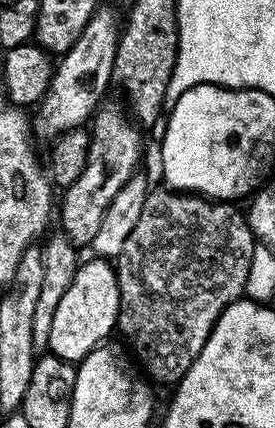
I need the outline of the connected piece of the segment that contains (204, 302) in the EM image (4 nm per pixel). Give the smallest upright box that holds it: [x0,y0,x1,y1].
[113,189,257,385]

